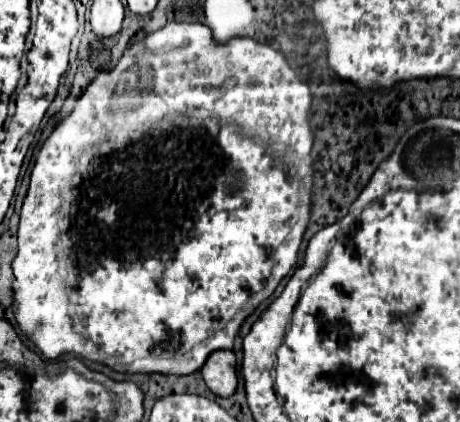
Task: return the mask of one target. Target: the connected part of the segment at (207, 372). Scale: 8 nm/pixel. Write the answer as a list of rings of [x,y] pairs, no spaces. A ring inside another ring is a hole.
[[[219,350],[209,356],[207,364],[201,368],[201,374],[213,394],[221,398],[229,398],[235,394],[239,384],[235,366],[237,366],[237,358],[231,350]]]

